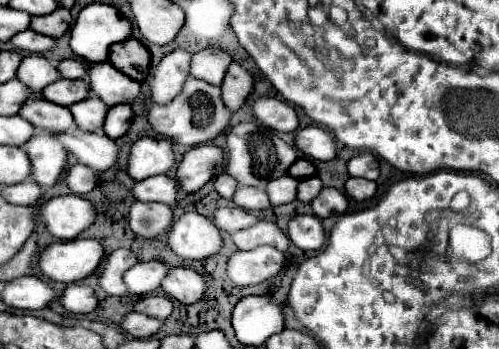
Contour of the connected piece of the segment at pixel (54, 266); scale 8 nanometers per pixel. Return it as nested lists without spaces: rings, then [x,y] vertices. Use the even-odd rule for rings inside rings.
[[[76,238],[48,246],[42,252],[38,266],[50,280],[72,284],[88,278],[100,266],[102,258],[104,246],[98,240]]]

